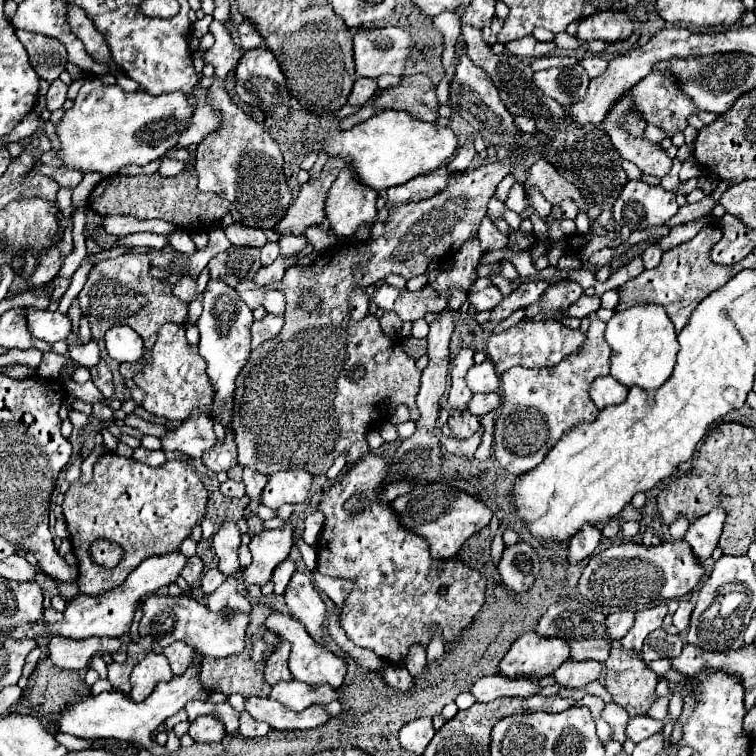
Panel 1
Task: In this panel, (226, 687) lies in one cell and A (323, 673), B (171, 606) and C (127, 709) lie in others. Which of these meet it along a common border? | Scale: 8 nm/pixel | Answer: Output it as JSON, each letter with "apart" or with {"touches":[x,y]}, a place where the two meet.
{"A":{"touches":[270,629]},"B":{"touches":[237,653]},"C":{"touches":[204,684]}}

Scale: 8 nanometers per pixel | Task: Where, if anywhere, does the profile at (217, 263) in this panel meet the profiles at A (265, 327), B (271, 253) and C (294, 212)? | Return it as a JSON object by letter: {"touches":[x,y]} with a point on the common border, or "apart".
{"A":"apart","B":{"touches":[259,257]},"C":"apart"}

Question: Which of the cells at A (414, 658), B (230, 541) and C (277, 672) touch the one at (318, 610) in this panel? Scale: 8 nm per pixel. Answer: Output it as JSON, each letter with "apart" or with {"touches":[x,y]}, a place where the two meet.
{"A":"apart","B":"apart","C":"apart"}

